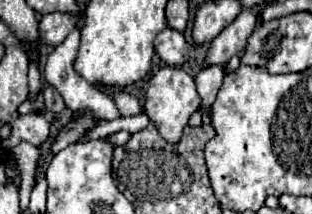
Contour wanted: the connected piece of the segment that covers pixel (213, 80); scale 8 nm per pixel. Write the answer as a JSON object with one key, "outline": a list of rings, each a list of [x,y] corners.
{"outline":[[[217,65],[217,67],[207,67],[203,69],[197,77],[195,77],[195,83],[197,83],[197,91],[199,91],[199,97],[203,101],[203,107],[201,107],[201,115],[203,115],[203,123],[209,125],[209,111],[211,111],[211,105],[215,101],[215,95],[221,87],[221,81],[223,81],[223,67]]]}

